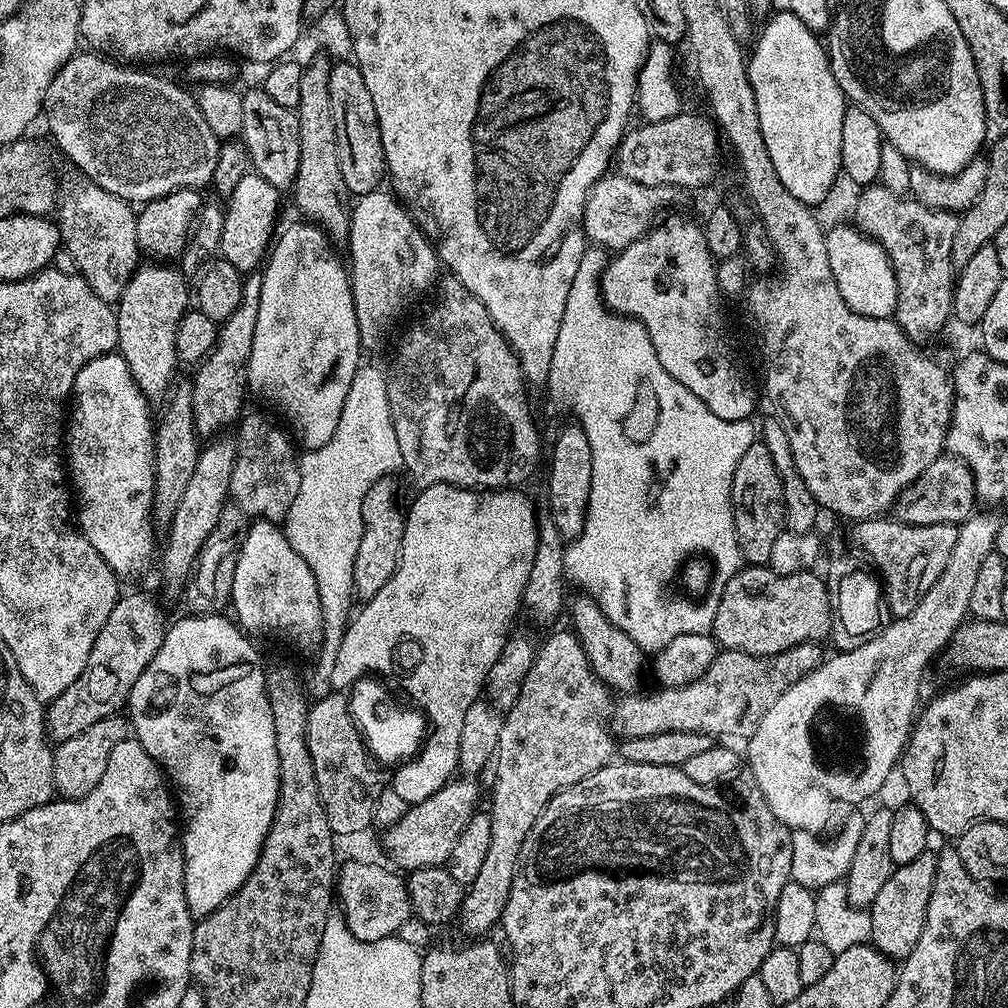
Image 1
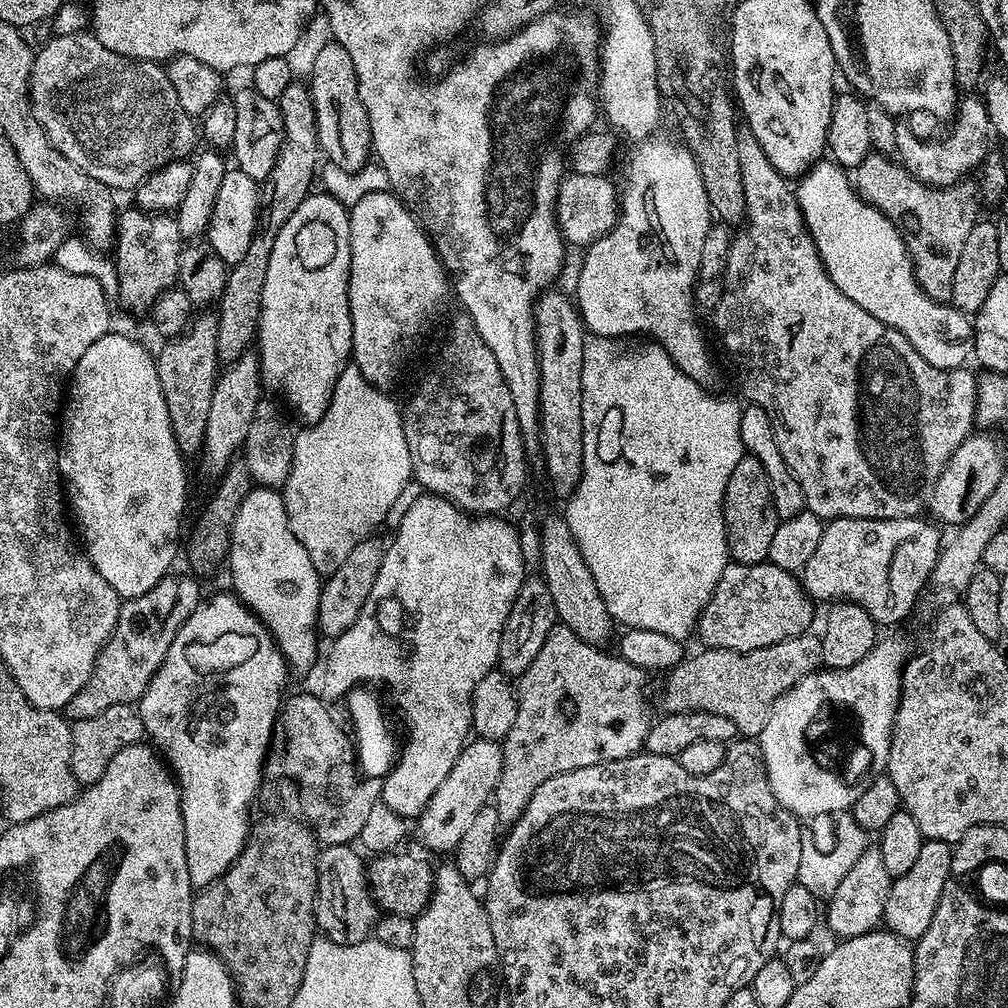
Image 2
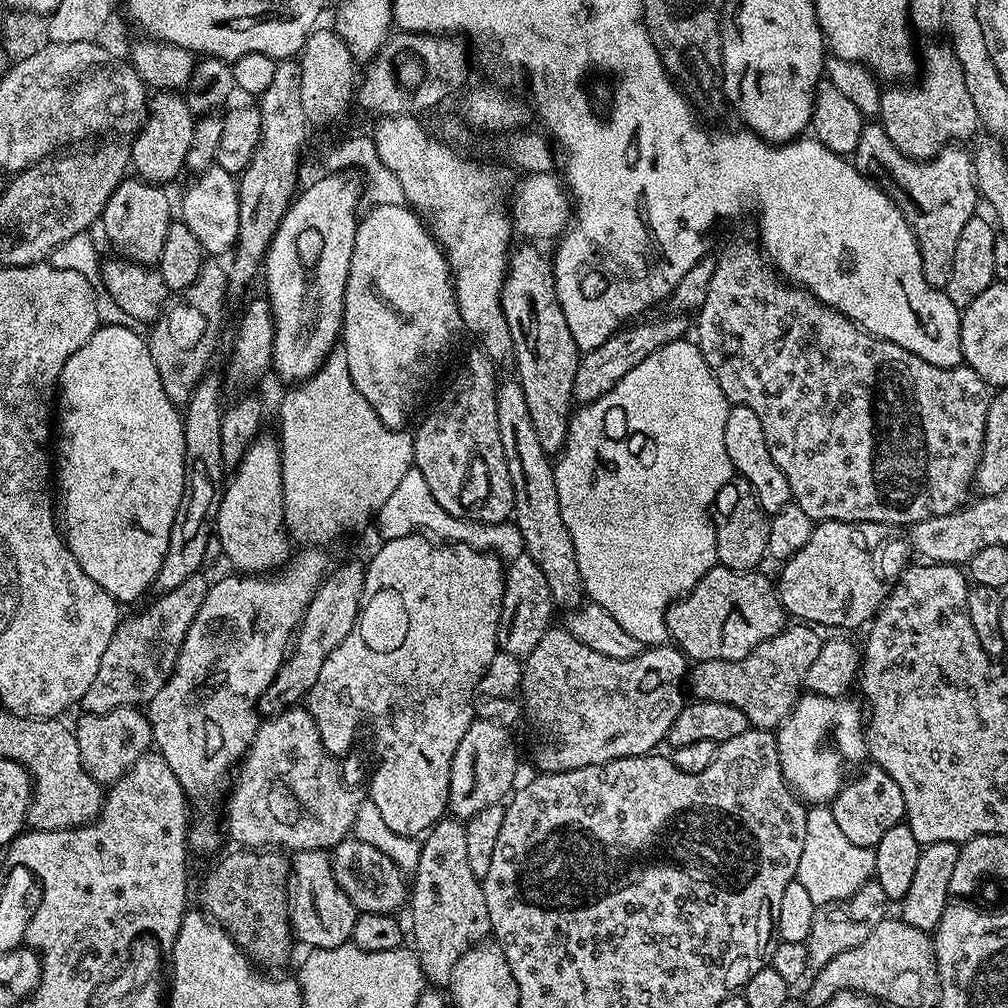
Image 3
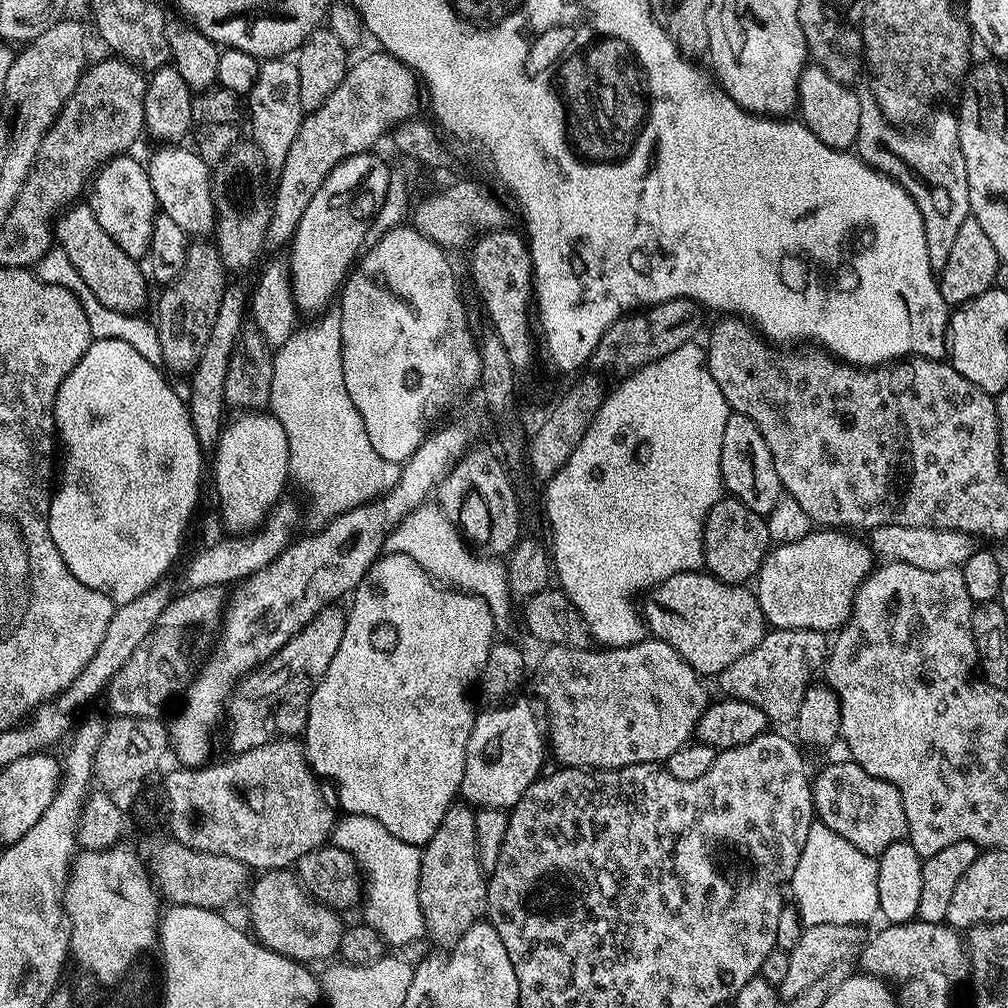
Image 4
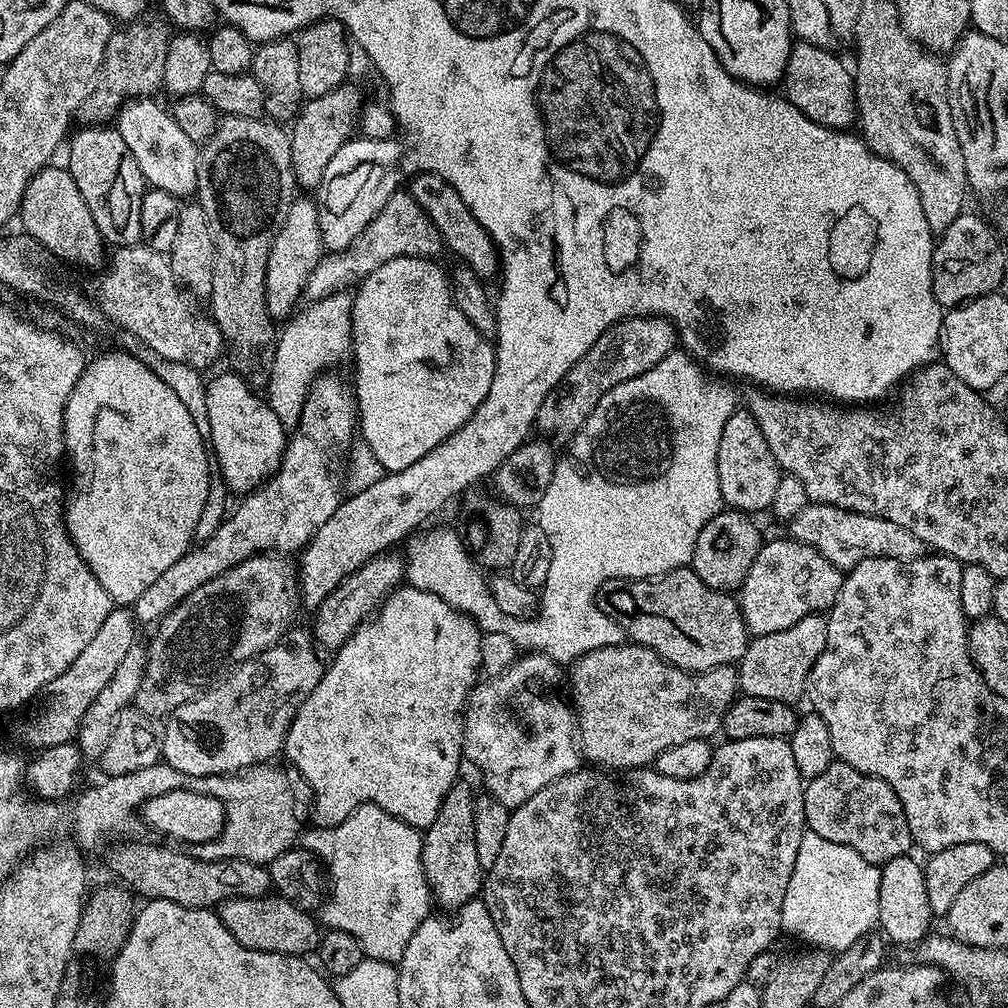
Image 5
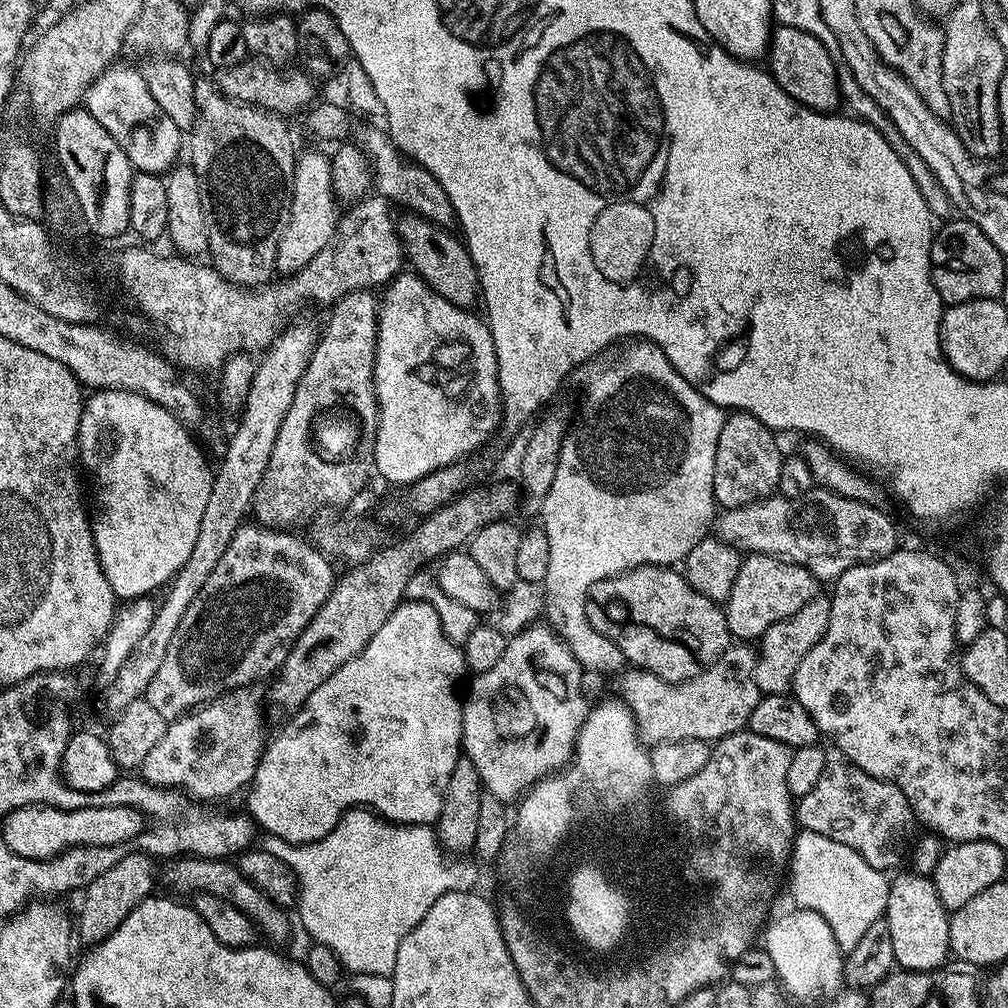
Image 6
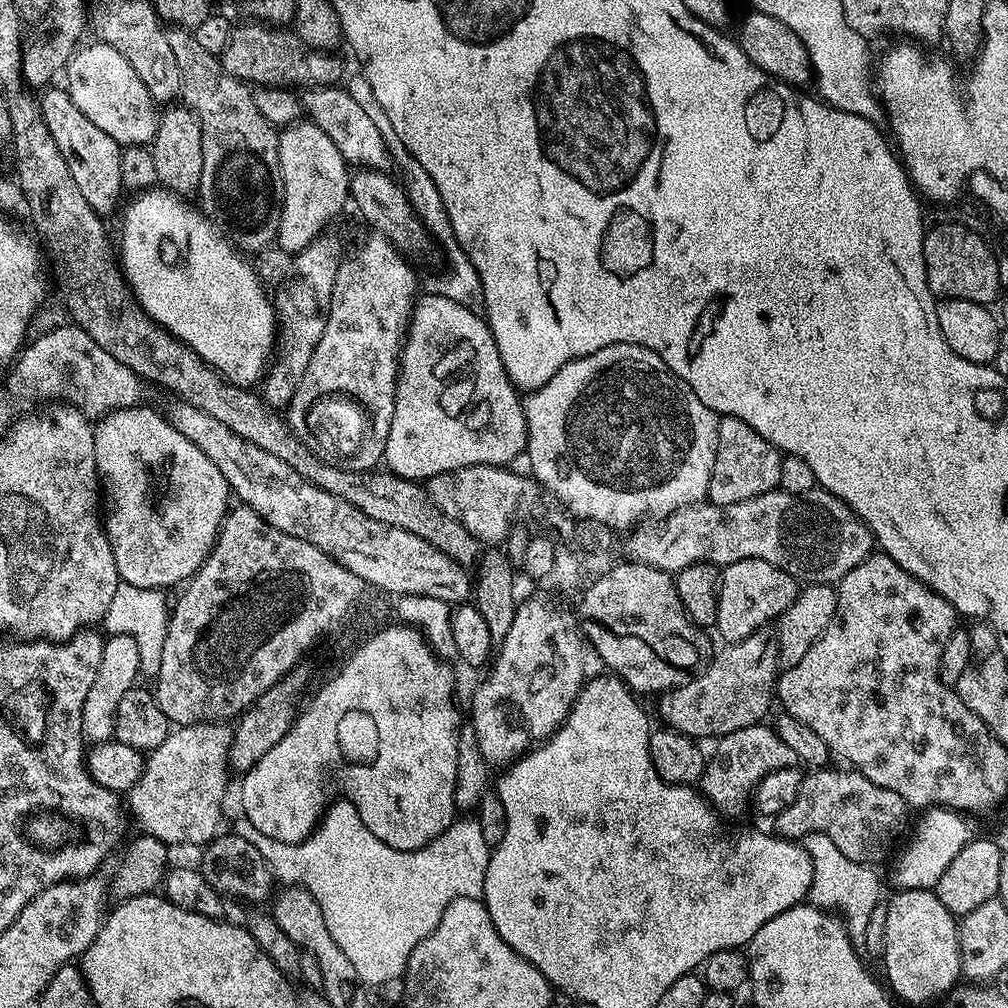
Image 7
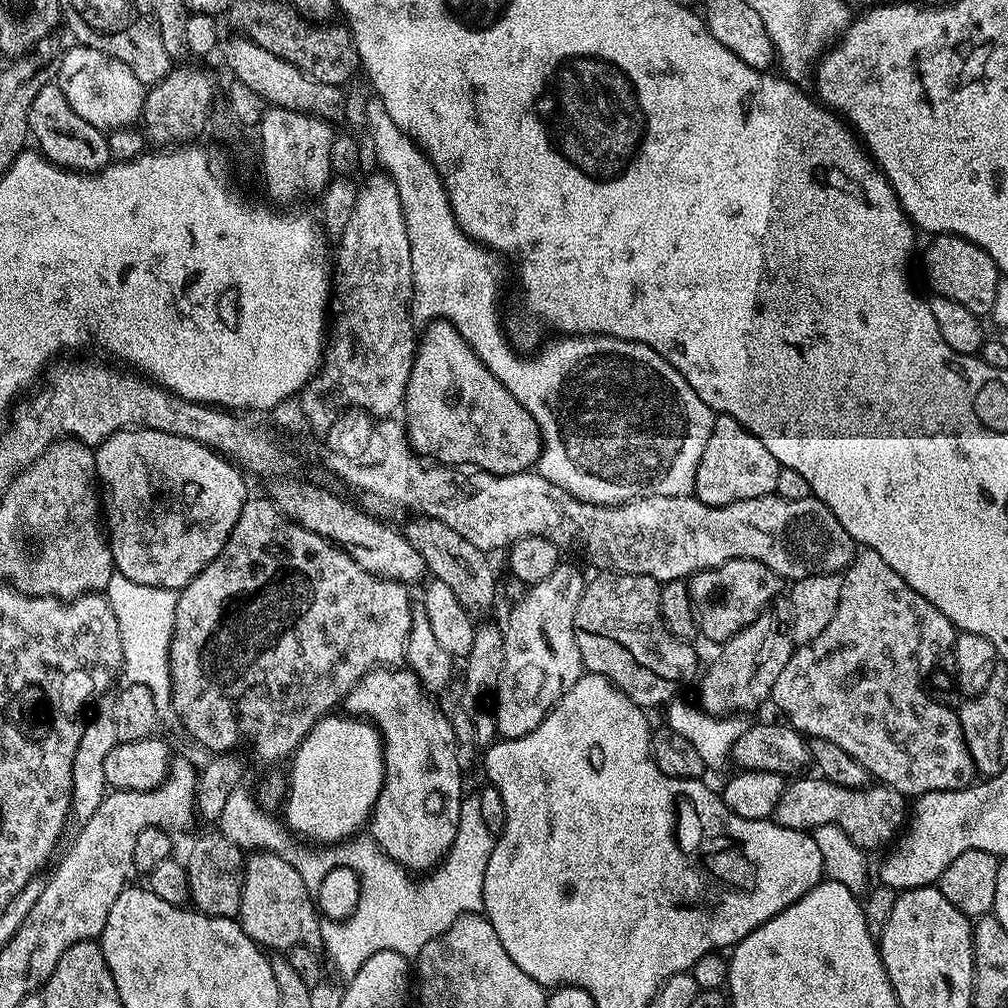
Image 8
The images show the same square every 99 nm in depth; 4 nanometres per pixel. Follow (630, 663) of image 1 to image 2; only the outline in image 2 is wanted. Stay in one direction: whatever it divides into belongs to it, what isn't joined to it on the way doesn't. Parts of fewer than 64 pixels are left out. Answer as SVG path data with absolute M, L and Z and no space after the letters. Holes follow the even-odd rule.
M563 515L548 516L540 524L540 568L542 579L550 590L550 598L554 598L554 610L556 619L561 624L565 624L578 638L582 638L588 644L597 646L607 645L607 640L612 636L614 621L608 613L606 602L602 602L602 594L598 594L598 582L594 582L594 574L590 574L590 566L586 566L586 558L578 550L574 542L574 534L570 534L570 526Z

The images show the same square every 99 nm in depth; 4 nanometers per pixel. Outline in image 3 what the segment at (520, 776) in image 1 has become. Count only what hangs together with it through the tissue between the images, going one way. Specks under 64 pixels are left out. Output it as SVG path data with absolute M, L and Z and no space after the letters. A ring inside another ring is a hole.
M552 626L546 634L542 634L542 642L530 650L528 656L523 657L522 667L524 673L520 679L520 695L522 697L522 716L528 719L528 728L532 731L532 760L536 763L535 771L543 774L546 772L565 772L578 770L582 766L605 764L618 758L627 756L647 756L655 753L659 744L663 745L668 739L670 726L674 726L674 718L684 709L686 703L686 677L690 671L689 661L683 652L675 646L648 646L637 651L634 658L606 658L606 654L598 654L598 650L590 650L590 646L582 646L578 638L574 638L563 626Z

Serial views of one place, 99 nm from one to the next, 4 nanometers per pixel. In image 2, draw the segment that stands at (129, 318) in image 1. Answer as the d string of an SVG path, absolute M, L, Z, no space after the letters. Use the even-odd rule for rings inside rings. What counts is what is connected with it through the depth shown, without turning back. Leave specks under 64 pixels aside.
M129 206L116 218L114 261L118 276L118 300L132 312L147 313L163 292L177 283L182 241L172 214L153 214Z

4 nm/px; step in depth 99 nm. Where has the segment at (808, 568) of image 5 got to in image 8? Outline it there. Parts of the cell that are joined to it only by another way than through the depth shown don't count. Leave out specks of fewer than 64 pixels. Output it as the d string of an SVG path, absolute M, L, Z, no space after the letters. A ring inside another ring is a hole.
M725 560L717 568L695 573L687 581L687 586L692 599L692 609L696 611L696 623L700 626L700 636L703 639L717 640L717 642L728 640L739 628L754 622L754 618L771 605L768 603L775 598L780 584L782 585L781 577L757 560Z

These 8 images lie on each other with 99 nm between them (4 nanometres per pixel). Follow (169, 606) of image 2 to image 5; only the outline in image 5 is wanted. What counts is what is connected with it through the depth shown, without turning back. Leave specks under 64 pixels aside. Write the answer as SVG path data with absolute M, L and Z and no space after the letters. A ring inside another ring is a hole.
M280 554L252 556L246 562L226 570L226 574L198 586L198 590L191 592L178 607L163 617L159 621L160 629L157 630L152 645L147 645L146 648L148 667L144 669L142 686L138 686L135 711L153 718L167 718L178 706L211 689L214 681L225 670L245 664L259 652L265 652L284 639L293 627L292 619L295 618L296 611L301 611L302 608L298 572L293 561L291 564L288 560L291 559Z

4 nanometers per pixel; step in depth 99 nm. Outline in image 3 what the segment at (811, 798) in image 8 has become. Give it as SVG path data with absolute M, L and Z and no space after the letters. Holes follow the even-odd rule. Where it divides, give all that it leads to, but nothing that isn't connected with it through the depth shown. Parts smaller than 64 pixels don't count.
M868 766L853 780L851 777L830 801L830 813L850 842L855 846L875 849L876 844L882 842L886 830L905 819L902 790L898 790L898 782L894 782L886 770Z

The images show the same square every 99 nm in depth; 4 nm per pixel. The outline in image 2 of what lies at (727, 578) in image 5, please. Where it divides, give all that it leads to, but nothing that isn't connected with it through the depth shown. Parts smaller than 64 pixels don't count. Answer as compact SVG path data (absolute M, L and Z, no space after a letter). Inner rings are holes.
M744 455L730 473L724 495L724 525L728 539L728 555L738 564L763 564L770 554L770 541L778 530L781 518L774 510L770 478L758 458Z

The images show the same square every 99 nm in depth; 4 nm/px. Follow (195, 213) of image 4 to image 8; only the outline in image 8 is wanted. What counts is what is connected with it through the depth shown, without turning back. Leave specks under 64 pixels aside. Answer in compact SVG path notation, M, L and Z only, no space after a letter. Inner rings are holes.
M72 46L67 52L68 49L59 57L58 80L74 114L101 130L133 127L141 119L146 95L146 85L136 77L134 70L121 60L102 54L102 50Z

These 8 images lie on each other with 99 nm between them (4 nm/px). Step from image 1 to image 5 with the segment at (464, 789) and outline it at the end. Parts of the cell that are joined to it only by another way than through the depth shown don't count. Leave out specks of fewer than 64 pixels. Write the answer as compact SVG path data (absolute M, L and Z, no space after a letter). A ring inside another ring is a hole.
M540 650L533 651L532 654L533 656L521 655L516 663L510 665L500 676L481 679L469 692L468 702L464 705L464 755L467 763L472 763L480 771L480 776L484 779L485 786L488 787L485 788L487 795L498 798L498 802L502 802L509 810L517 808L522 802L526 802L526 798L534 798L534 794L538 794L538 790L542 790L542 786L550 786L550 782L577 771L582 764L582 753L578 747L576 718L569 701L565 697L564 700L560 697L560 684L562 688L566 680L565 673L562 671L561 665L557 664L552 656Z

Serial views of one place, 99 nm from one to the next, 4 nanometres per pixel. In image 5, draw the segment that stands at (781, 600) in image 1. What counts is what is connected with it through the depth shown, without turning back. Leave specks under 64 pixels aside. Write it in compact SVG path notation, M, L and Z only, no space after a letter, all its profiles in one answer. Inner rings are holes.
M688 566L646 580L608 580L600 588L598 603L600 609L619 624L631 643L648 645L683 672L710 672L723 664L735 665L746 654L750 643L750 633L737 597L706 586Z

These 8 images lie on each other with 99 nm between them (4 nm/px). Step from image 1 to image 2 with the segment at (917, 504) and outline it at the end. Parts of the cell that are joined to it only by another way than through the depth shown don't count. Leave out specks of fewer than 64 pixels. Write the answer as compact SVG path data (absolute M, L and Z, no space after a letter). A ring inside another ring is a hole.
M973 434L954 450L950 462L942 470L938 482L934 482L934 490L928 496L927 511L932 511L931 519L941 525L954 524L961 526L978 513L978 508L993 493L998 480L1006 467L1004 456L1000 453L1000 444L992 434Z

